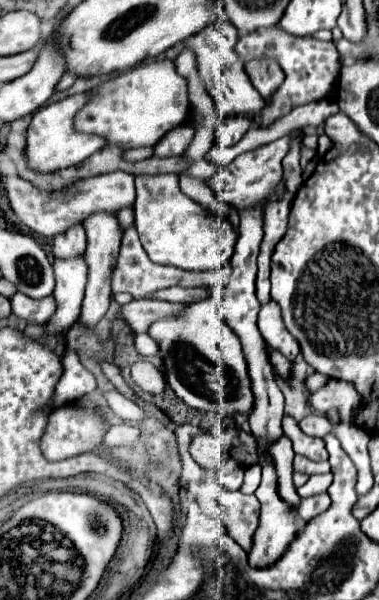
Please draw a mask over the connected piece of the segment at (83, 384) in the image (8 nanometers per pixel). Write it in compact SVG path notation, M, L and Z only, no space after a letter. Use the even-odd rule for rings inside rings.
M66 352L62 358L64 374L56 384L52 402L46 410L54 410L66 404L72 404L74 400L82 398L84 394L90 394L96 390L96 378L80 364L78 356L74 352Z

